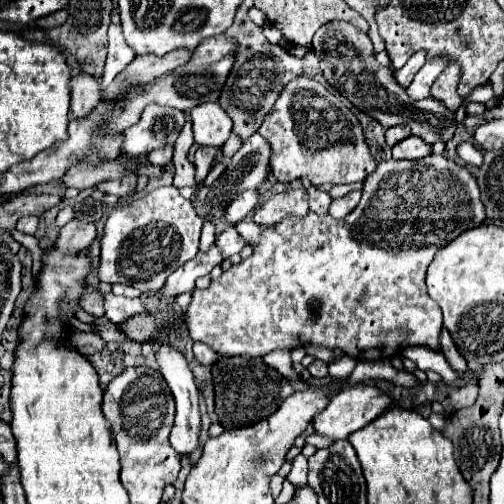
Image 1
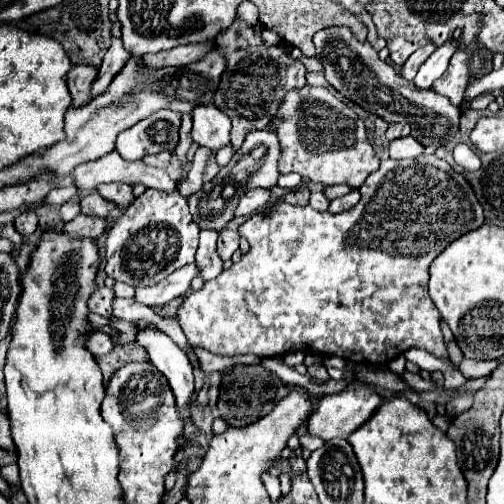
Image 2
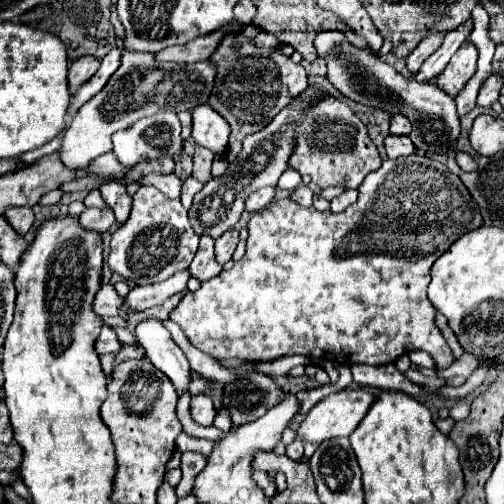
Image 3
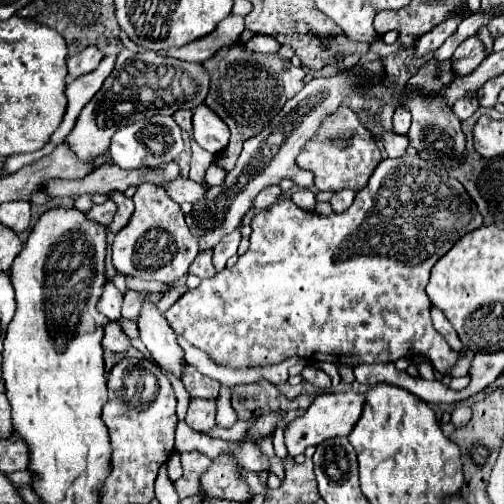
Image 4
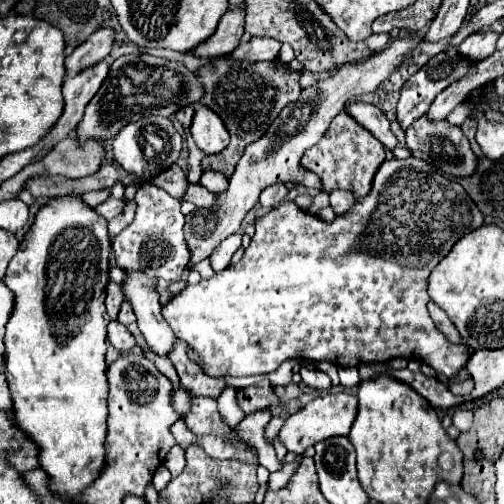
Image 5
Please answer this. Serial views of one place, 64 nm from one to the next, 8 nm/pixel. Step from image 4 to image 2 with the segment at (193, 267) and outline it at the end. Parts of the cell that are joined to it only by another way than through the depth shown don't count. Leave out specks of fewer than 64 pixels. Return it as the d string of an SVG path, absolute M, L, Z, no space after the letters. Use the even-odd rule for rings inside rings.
M210 230L200 232L200 246L196 252L196 268L200 272L202 280L216 278L222 272L222 260L216 254L216 238L218 234Z

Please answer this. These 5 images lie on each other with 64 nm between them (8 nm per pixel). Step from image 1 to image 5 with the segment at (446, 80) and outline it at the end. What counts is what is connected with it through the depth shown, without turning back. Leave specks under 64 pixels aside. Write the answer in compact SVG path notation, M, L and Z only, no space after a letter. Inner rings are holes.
M480 30L480 32L474 32L472 36L468 36L460 46L460 54L472 58L472 60L482 60L482 58L488 58L490 54L494 54L496 50L496 40L500 38L498 32L492 32L492 30Z

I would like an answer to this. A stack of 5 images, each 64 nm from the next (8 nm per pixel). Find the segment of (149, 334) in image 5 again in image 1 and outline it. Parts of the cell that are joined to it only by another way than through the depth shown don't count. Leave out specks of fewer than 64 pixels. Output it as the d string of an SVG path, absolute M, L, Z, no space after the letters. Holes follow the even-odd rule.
M154 342L156 346L156 364L168 382L174 400L176 400L176 422L170 434L170 444L178 454L190 454L198 446L198 432L200 432L200 412L198 412L198 386L194 382L194 376L188 368L188 362L184 354L174 348L170 342Z

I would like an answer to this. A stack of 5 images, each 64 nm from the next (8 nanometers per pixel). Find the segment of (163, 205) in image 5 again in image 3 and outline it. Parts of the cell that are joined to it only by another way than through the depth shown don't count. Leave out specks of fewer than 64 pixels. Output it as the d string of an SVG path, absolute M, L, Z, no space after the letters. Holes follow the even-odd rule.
M142 184L134 194L130 218L112 234L110 248L108 264L112 272L146 286L188 268L198 252L198 236L188 222L186 208L178 200L170 200L158 188Z

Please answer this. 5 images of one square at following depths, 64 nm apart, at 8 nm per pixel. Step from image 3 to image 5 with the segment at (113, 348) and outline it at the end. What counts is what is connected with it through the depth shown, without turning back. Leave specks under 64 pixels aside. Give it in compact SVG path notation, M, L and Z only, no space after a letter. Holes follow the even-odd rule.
M112 320L110 326L108 326L108 340L112 342L112 346L114 346L116 350L122 350L122 352L132 350L132 348L136 346L134 334L132 334L126 326L122 326L122 324L114 322L114 320Z

